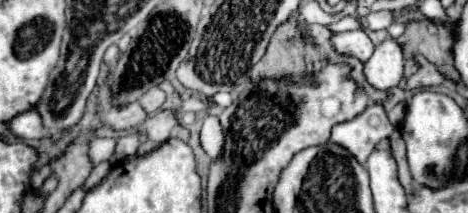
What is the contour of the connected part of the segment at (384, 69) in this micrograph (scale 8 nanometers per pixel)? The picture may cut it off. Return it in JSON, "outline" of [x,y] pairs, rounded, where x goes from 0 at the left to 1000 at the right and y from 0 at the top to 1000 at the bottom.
{"outline":[[[827,174],[814,211],[801,221],[797,268],[780,296],[780,371],[810,427],[848,408],[861,362],[861,249],[844,183]]]}

